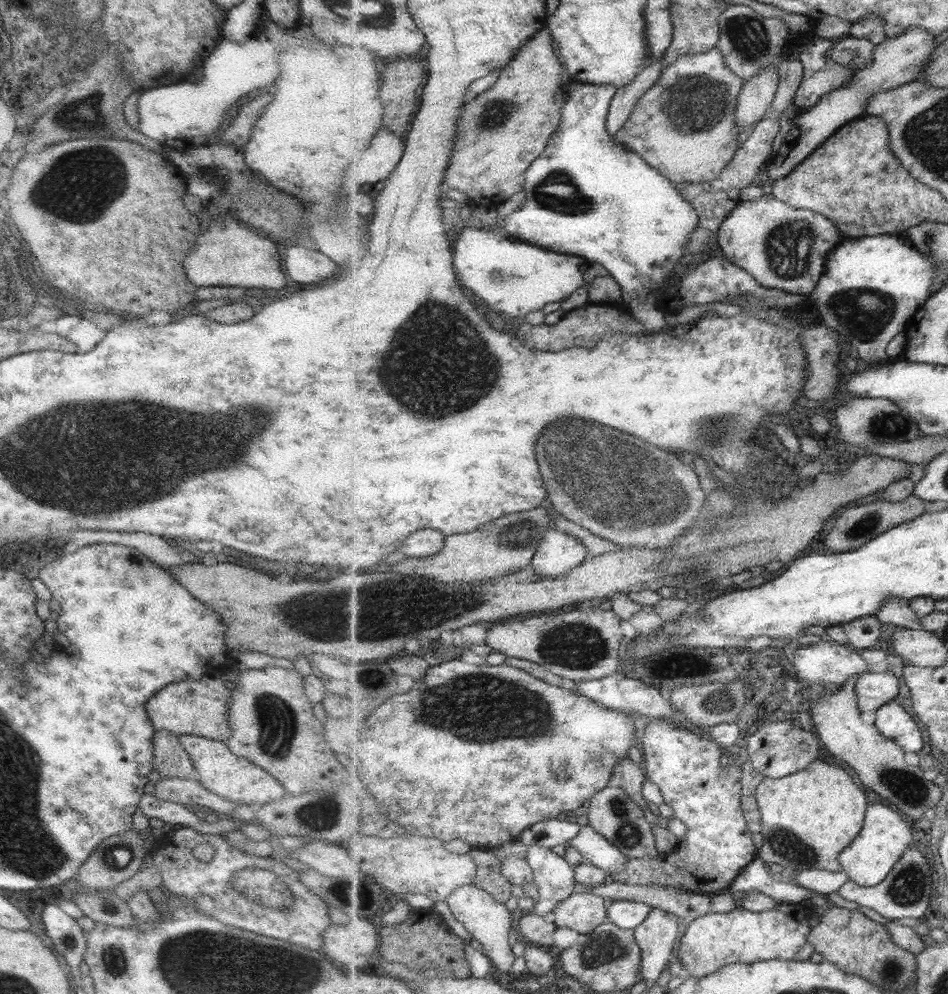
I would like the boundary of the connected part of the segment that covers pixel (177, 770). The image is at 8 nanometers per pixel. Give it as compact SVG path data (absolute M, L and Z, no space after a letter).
M154 730L152 736L153 743L153 757L151 769L157 771L161 778L190 778L191 780L198 780L198 774L195 769L193 769L193 763L189 759L187 752L183 750L183 747L178 741L177 735L170 733L166 730Z

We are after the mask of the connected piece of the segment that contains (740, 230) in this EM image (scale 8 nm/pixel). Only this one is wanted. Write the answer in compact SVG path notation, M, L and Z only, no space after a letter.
M772 193L757 200L742 201L736 210L724 220L718 234L718 244L733 264L744 268L765 288L781 290L809 296L820 285L826 274L826 264L830 253L846 238L843 231L828 216L808 209L797 209L778 200Z

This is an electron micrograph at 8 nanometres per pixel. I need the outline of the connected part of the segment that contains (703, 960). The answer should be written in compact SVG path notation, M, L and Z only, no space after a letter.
M737 906L731 912L725 914L710 913L693 921L681 935L676 956L683 963L685 976L695 978L705 978L730 964L753 964L775 959L797 962L809 961L809 958L816 951L815 946L808 939L811 931L812 928L809 927L808 920L799 921L797 916L791 914L791 912L781 912L781 910L775 909L764 912L752 912Z

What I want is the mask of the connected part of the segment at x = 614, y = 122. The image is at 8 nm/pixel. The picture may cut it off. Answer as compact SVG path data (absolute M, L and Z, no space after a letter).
M662 60L649 64L632 80L631 83L621 87L612 98L611 108L608 114L608 133L615 137L635 110L641 97L657 82L663 70Z

